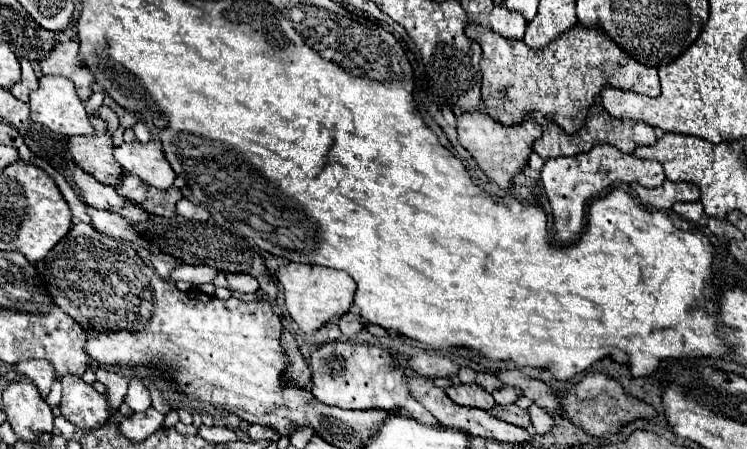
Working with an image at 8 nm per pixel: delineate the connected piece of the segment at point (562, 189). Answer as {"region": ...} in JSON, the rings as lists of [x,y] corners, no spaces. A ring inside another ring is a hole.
{"region":[[[597,144],[589,152],[571,158],[549,158],[541,168],[541,182],[545,186],[553,220],[555,220],[555,238],[557,242],[571,242],[583,230],[585,206],[587,202],[609,188],[611,184],[641,184],[645,188],[657,188],[665,182],[663,166],[657,160],[641,160],[635,154],[623,154],[615,146]]]}

